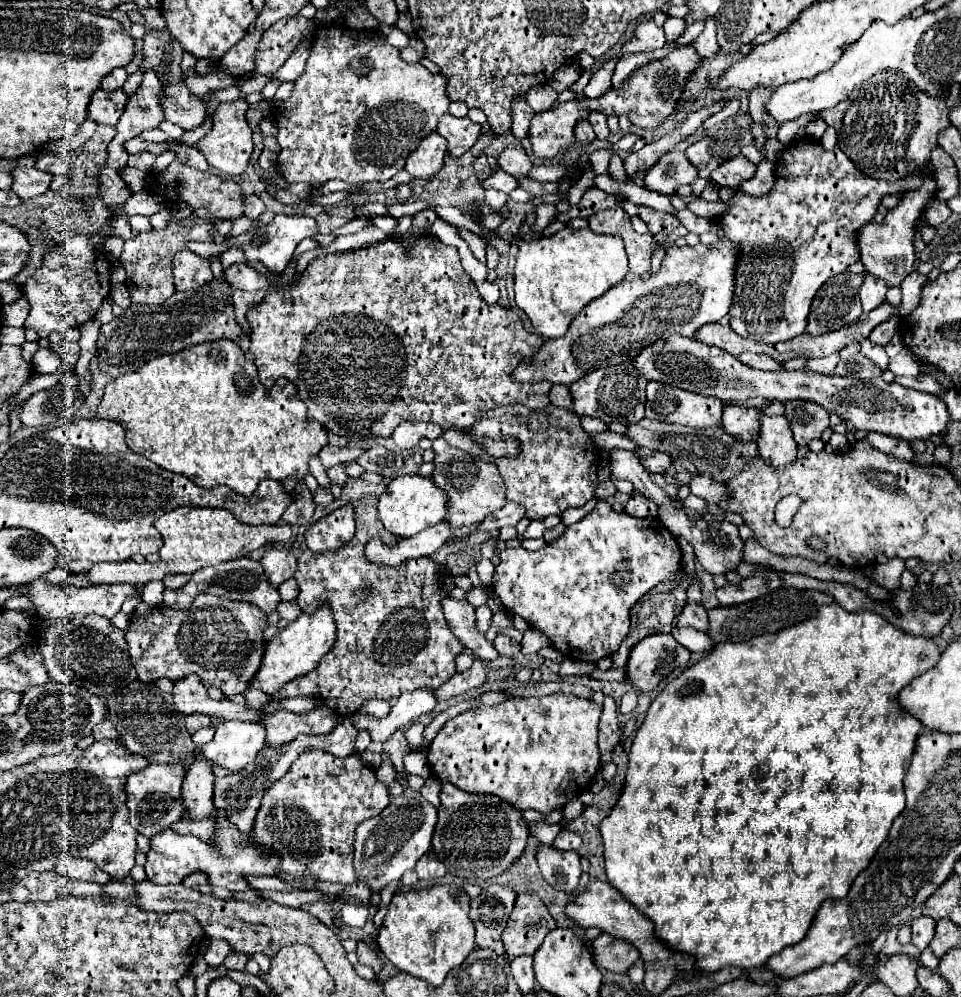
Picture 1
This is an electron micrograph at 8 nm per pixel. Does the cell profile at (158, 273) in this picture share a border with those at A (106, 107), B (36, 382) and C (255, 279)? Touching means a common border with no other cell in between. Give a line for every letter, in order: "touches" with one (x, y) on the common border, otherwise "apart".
A: apart
B: apart
C: apart

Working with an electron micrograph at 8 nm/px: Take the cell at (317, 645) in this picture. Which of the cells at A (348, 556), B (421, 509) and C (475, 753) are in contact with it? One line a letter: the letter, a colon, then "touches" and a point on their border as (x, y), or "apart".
A: touches (325, 654)
B: apart
C: apart

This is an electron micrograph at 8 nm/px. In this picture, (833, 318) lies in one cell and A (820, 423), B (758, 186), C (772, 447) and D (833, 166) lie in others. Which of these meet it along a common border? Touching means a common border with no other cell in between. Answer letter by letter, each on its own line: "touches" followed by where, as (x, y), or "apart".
A: apart
B: apart
C: apart
D: touches (815, 294)

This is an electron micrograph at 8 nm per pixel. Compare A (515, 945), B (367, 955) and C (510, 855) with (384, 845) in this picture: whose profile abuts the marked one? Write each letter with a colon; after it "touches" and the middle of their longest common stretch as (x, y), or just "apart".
A: apart
B: apart
C: touches (434, 829)

